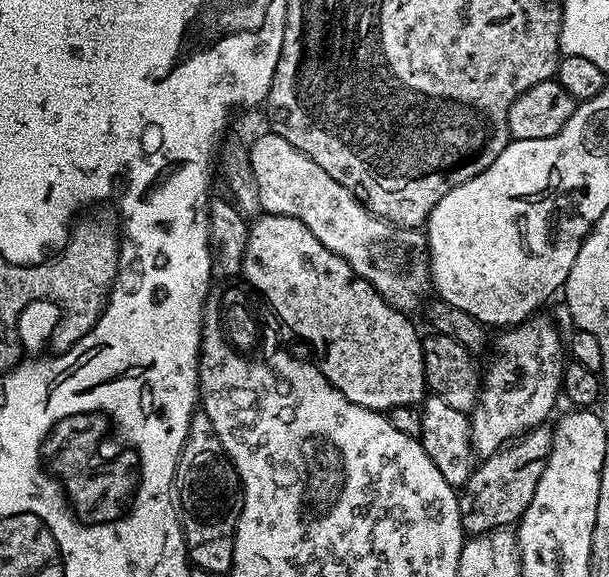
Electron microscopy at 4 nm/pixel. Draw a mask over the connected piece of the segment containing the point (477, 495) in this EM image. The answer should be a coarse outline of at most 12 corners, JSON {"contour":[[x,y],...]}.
{"contour":[[531,428],[458,492],[463,533],[521,520],[552,446]]}

